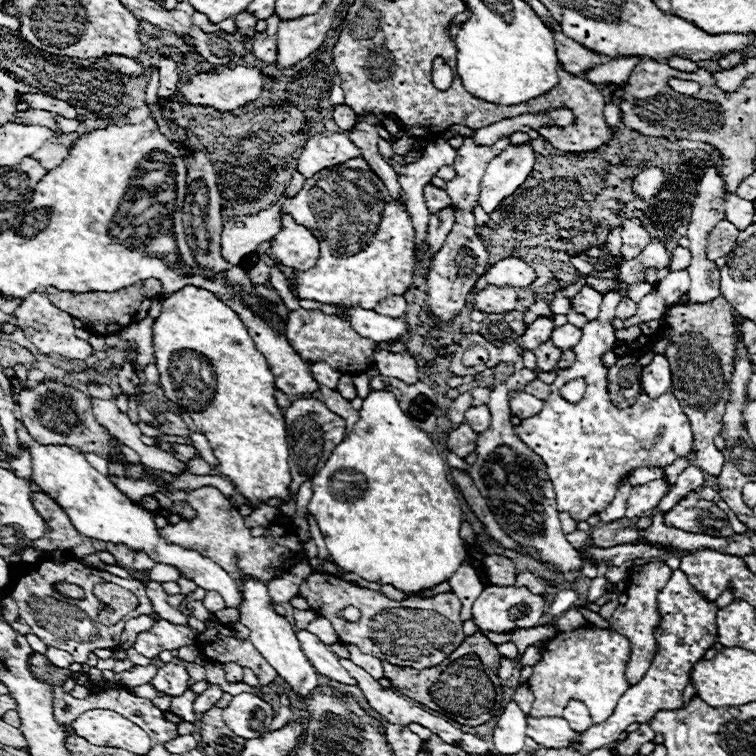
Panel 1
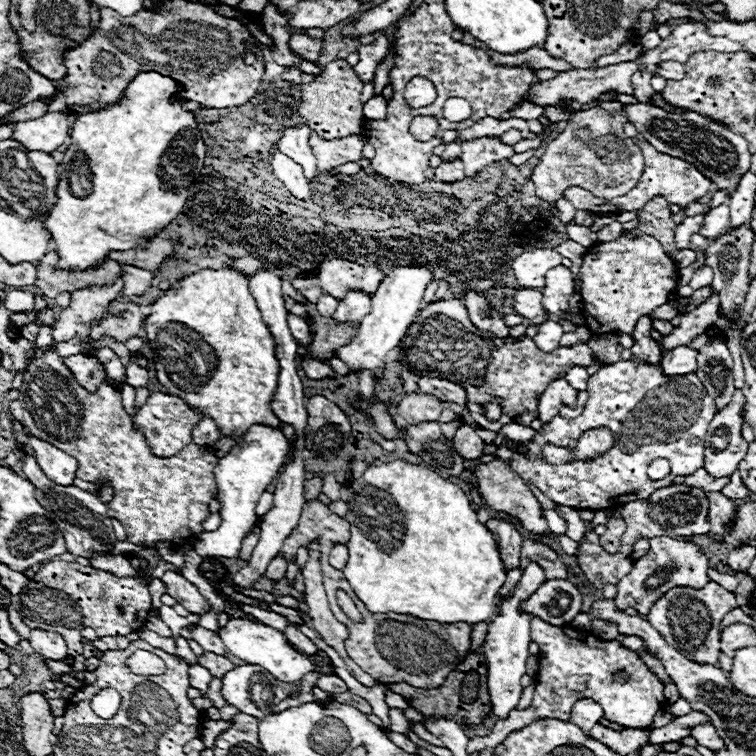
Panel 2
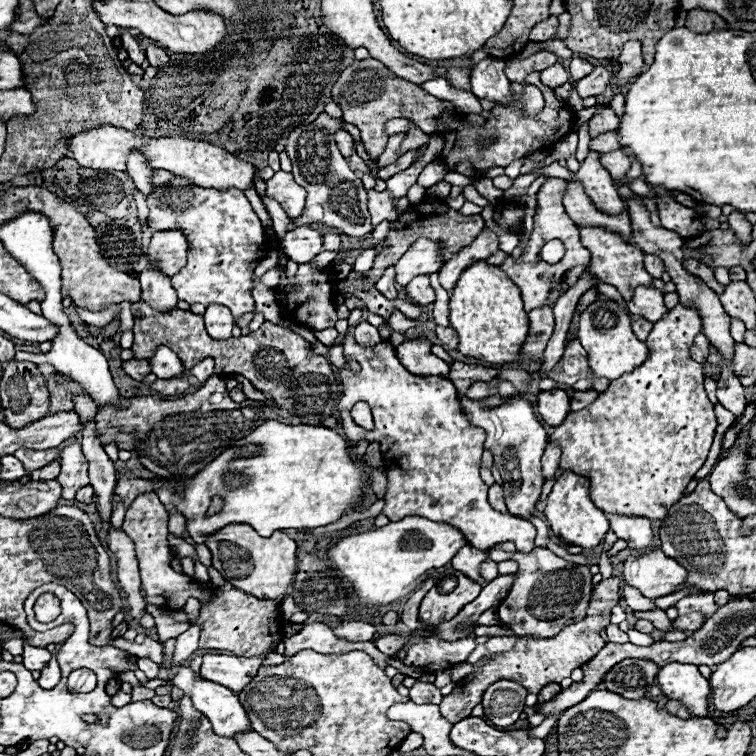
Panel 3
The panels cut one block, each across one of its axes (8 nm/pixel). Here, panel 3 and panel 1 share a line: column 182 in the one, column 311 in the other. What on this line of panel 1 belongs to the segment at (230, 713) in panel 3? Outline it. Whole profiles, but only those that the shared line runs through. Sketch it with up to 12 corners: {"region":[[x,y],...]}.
{"region":[[242,582],[240,622],[262,658],[302,698],[318,674],[264,582]]}

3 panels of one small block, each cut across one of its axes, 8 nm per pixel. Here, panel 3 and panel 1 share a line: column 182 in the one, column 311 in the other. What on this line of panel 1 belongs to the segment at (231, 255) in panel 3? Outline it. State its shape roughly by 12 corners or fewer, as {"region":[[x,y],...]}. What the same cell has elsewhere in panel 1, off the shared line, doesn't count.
{"region":[[362,158],[284,210],[320,244],[302,300],[374,308],[412,286],[414,228]]}

